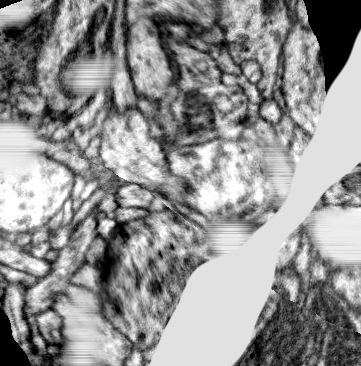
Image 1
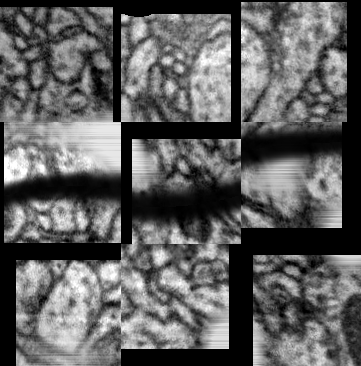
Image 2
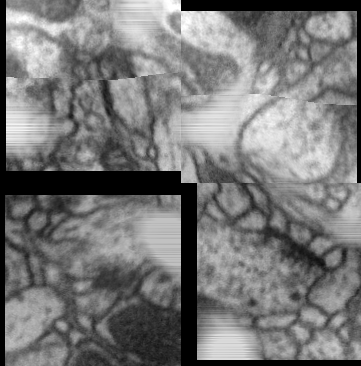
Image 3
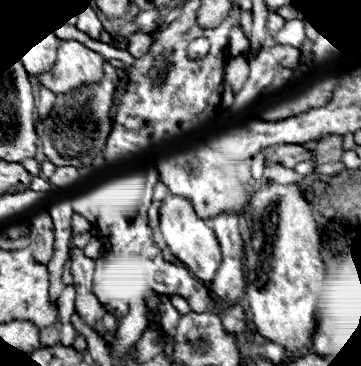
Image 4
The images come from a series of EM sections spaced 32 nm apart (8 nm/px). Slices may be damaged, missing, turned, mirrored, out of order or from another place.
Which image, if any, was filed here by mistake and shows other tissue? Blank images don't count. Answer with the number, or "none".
none

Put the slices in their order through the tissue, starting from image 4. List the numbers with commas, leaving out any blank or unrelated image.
4, 2, 3, 1

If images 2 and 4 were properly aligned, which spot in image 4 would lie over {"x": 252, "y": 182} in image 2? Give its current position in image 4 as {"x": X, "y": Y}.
{"x": 203, "y": 261}

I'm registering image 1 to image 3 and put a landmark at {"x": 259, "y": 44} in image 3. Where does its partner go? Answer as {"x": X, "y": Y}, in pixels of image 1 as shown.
{"x": 35, "y": 67}

